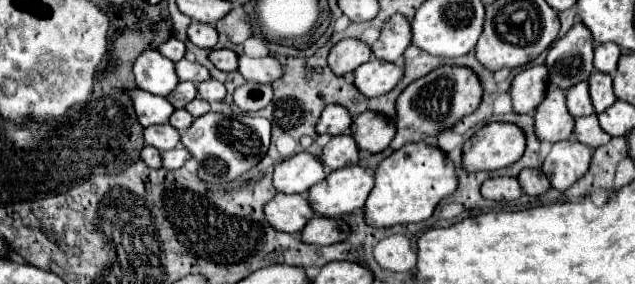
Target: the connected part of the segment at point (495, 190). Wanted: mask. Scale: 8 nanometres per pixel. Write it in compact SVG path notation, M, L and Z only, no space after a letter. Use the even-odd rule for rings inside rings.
M493 177L481 185L481 195L493 201L513 201L521 197L521 187L515 177Z

